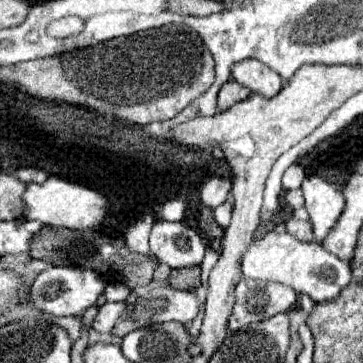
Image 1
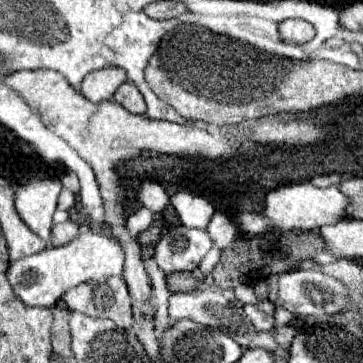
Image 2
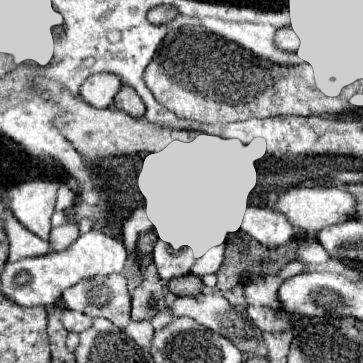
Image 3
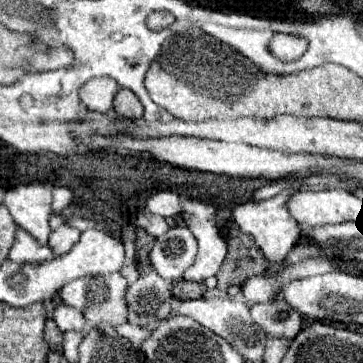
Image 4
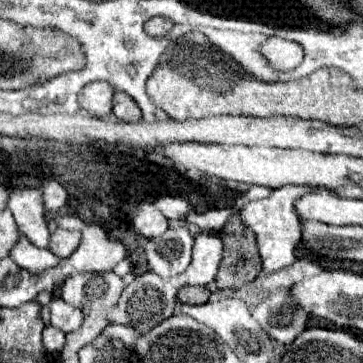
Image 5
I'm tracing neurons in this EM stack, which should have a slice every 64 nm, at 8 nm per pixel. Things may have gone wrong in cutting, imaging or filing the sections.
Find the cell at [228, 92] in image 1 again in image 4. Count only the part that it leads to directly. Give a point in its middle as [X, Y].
[126, 104]

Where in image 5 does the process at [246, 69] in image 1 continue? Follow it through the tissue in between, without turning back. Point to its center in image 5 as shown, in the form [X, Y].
[97, 97]

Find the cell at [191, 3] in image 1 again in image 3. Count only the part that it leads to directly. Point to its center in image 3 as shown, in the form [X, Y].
[158, 15]

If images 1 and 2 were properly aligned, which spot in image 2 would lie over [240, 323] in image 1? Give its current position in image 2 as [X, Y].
[122, 323]

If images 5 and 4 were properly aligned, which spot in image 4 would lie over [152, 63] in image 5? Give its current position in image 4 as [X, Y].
[152, 63]

